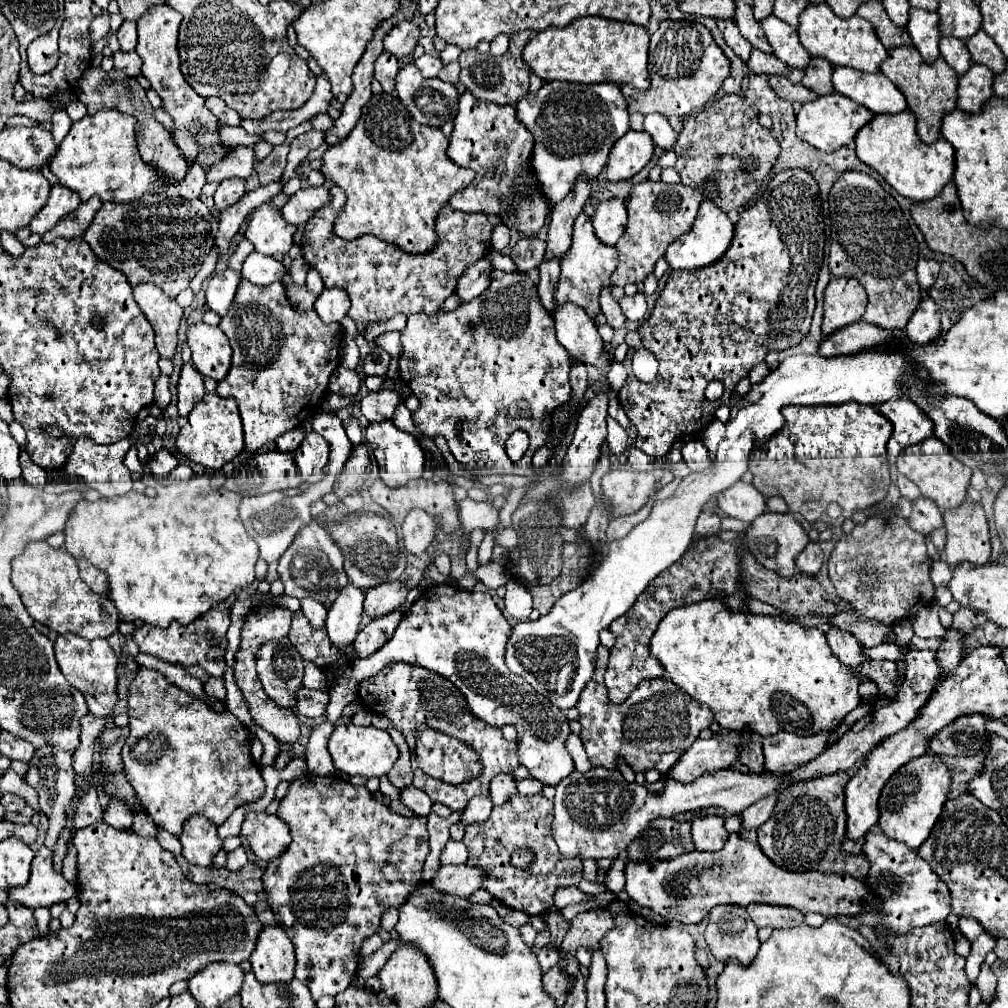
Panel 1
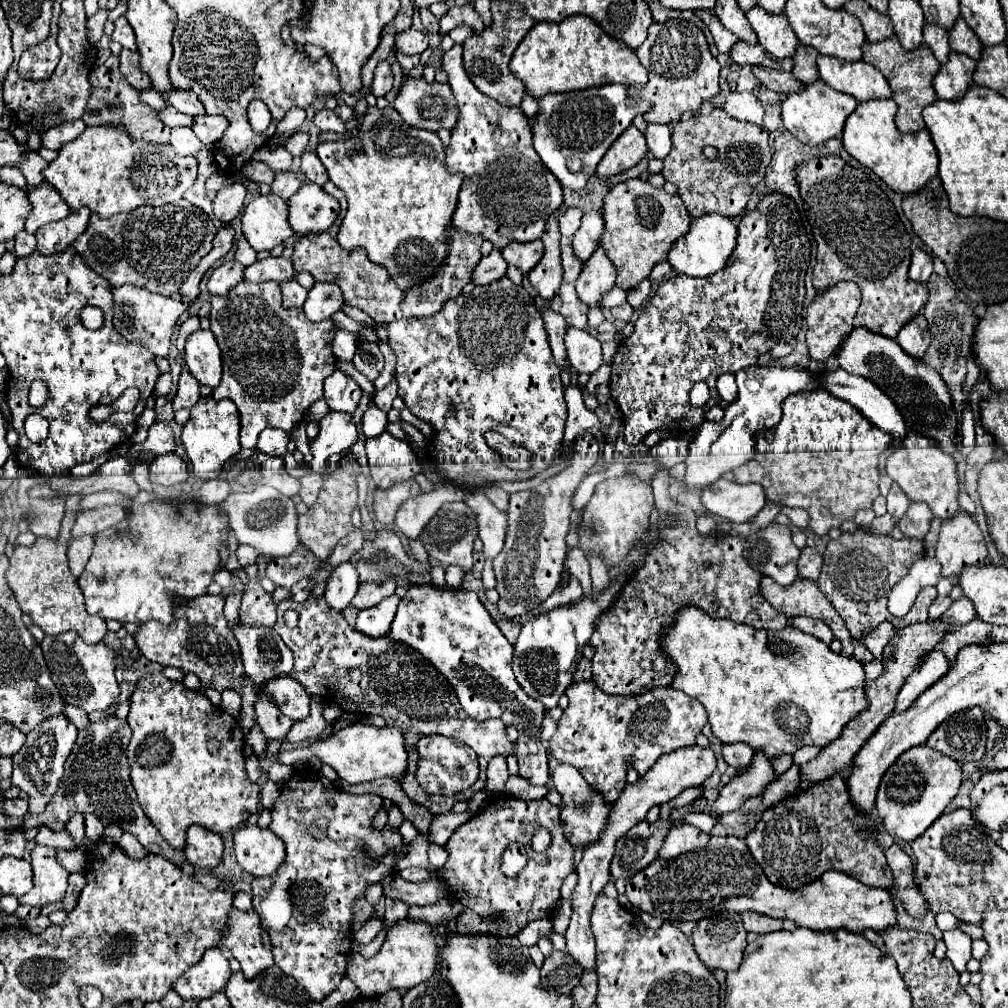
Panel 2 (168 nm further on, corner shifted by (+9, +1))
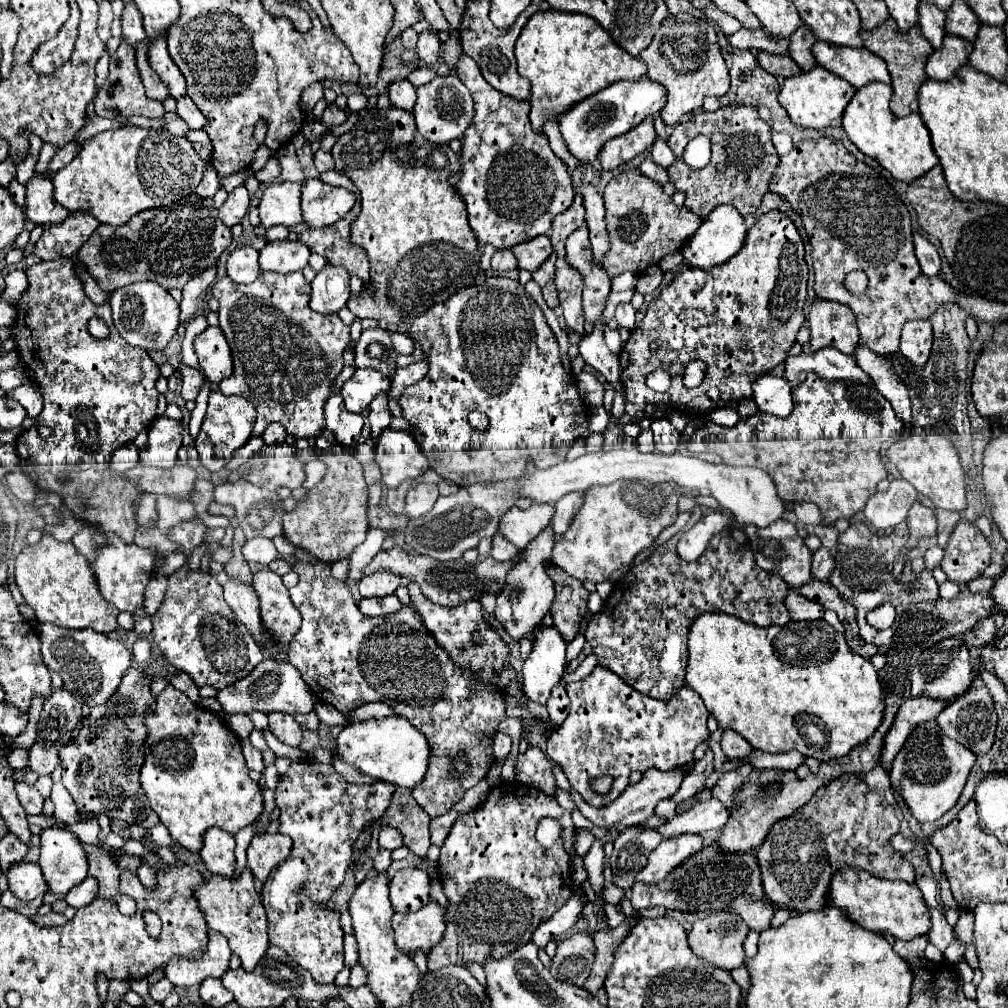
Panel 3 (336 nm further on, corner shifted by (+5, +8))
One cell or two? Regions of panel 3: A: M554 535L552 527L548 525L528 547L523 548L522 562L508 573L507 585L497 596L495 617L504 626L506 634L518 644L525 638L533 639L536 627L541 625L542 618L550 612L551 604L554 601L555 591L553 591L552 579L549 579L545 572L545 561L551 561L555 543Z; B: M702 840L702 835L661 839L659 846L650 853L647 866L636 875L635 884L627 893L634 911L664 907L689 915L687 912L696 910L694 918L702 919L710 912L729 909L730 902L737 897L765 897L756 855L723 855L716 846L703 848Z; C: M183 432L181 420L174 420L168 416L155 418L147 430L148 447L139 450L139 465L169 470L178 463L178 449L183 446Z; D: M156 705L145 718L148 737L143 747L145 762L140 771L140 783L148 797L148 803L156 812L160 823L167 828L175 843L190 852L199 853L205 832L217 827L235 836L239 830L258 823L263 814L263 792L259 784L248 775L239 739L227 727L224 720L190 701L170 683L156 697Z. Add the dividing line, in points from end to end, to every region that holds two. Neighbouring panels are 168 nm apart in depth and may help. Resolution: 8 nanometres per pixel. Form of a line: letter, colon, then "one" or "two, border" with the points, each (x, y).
A: one
B: two, border (702, 847), (699, 852), (691, 855), (659, 882), (641, 883), (636, 881)
C: one
D: one

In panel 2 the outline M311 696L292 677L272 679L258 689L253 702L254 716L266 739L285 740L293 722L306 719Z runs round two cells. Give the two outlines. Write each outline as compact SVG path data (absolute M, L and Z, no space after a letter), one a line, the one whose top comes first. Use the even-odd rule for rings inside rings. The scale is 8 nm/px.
M292 677L272 679L258 691L271 695L277 708L292 722L306 719L310 713L311 696Z
M258 691L253 702L253 711L257 725L266 739L285 740L293 722L281 713L271 695Z

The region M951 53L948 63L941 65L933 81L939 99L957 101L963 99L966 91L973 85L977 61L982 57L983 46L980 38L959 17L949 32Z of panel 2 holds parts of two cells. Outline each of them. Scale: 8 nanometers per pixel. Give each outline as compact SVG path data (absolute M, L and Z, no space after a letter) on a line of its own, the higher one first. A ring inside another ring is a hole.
M962 16L959 17L957 23L954 23L954 27L950 29L949 45L951 51L968 55L974 61L978 61L982 57L983 46L980 38L968 26Z
M951 51L948 63L941 65L933 81L939 99L957 101L963 99L966 91L973 85L977 61L968 55Z

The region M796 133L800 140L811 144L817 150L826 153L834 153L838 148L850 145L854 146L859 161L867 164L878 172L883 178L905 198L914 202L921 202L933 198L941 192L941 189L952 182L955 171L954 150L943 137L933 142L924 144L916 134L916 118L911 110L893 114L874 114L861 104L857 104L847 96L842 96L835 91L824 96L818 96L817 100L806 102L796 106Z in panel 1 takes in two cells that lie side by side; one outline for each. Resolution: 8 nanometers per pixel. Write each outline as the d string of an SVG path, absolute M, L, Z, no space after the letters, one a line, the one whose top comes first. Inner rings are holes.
M833 91L827 95L818 96L817 100L796 106L796 133L800 140L811 144L817 150L834 153L838 148L853 146L855 136L873 116L874 112L870 112L865 106Z
M905 109L903 112L893 114L874 114L871 121L865 124L861 131L855 136L854 149L859 161L867 164L878 172L883 178L905 198L910 198L914 202L921 202L933 198L941 192L941 189L952 182L955 171L954 150L943 137L933 142L924 144L916 134L916 118L911 110Z

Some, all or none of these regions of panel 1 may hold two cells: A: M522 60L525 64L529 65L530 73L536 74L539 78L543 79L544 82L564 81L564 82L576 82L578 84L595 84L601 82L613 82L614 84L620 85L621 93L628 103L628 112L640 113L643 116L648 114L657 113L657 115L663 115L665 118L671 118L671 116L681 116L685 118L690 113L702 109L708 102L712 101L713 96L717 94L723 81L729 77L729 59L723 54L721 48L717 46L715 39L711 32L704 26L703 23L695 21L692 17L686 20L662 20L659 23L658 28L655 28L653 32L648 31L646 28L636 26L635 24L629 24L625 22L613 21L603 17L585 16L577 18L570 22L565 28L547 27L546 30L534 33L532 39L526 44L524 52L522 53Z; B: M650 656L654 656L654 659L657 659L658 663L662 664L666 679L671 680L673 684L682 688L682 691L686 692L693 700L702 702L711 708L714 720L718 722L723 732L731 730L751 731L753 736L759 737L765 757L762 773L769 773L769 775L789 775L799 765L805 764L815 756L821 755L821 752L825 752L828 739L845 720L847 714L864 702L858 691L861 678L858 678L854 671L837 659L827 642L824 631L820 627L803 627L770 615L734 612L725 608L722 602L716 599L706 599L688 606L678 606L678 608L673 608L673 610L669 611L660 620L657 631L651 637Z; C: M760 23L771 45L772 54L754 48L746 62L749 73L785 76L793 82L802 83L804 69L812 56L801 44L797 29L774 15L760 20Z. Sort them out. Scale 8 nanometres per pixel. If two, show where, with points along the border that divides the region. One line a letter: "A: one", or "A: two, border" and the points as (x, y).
A: two, border (651, 32), (647, 49), (649, 86), (646, 89), (639, 89), (629, 84), (620, 85)
B: two, border (832, 733), (821, 731), (811, 735), (799, 735), (782, 730), (775, 734), (759, 737)
C: two, border (772, 54), (776, 55), (790, 67), (800, 67), (803, 69)

